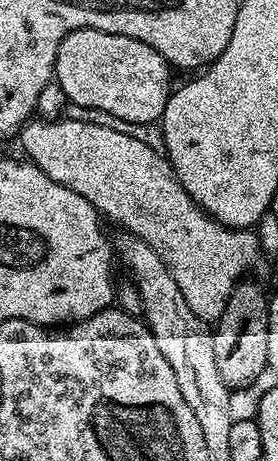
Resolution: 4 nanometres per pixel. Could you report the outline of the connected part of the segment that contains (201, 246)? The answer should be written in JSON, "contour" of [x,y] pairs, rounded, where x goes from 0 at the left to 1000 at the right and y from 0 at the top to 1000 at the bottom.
{"contour":[[[122,254],[79,278],[76,302],[79,319],[94,325],[90,343],[173,375],[187,393],[288,419],[288,427],[302,427],[302,436],[327,440],[385,477],[414,475],[439,490],[442,503],[489,510],[547,531],[547,540],[561,540],[561,557],[590,566],[590,575],[619,592],[619,610],[633,610],[647,636],[662,636],[676,670],[691,670],[691,679],[705,679],[705,688],[719,688],[730,701],[781,703],[784,690],[813,677],[827,638],[881,599],[871,594],[906,586],[942,553],[942,527],[928,521],[924,499],[813,492],[802,484],[781,484],[737,453],[705,445],[705,436],[691,436],[691,427],[640,390],[608,343],[554,330],[532,315],[518,315],[518,306],[460,297],[460,289],[248,254]]]}

